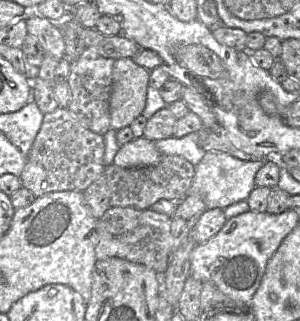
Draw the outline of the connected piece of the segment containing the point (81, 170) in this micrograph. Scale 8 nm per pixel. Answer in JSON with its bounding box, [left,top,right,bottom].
[19,107,107,198]

